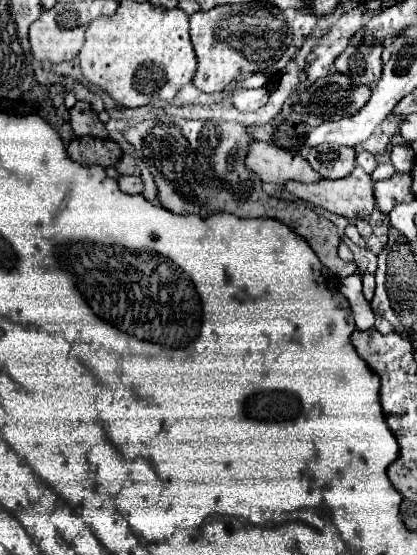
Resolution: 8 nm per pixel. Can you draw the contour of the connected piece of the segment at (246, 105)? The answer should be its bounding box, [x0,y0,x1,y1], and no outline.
[232,88,270,112]

